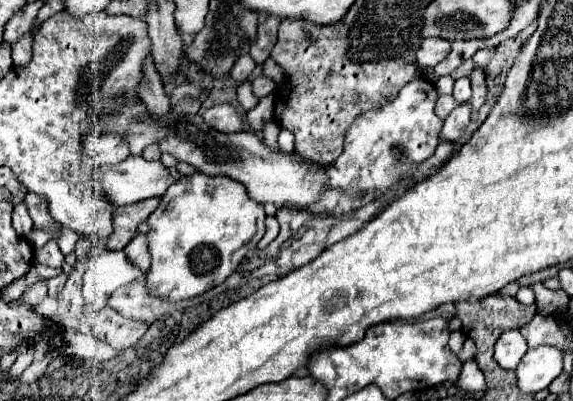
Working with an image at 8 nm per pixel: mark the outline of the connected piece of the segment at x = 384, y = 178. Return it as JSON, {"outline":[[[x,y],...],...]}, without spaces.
{"outline":[[[417,75],[399,91],[393,101],[361,113],[361,117],[349,125],[345,133],[345,149],[333,163],[319,165],[295,151],[291,157],[305,169],[325,169],[327,189],[337,189],[347,195],[373,195],[377,199],[397,181],[413,179],[417,167],[435,153],[443,125],[433,111],[435,101],[435,85],[423,75]]]}

